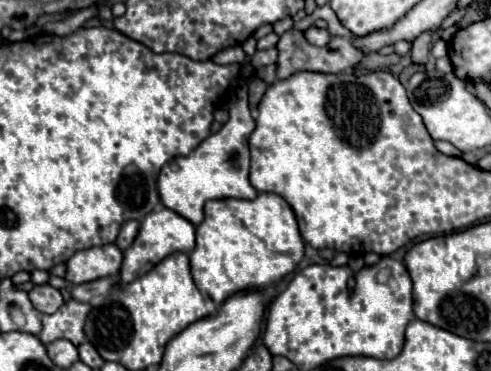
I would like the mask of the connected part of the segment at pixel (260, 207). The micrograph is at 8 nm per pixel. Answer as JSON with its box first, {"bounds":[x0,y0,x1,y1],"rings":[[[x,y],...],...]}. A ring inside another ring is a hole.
{"bounds":[190,192,304,306],"rings":[[[260,192],[256,200],[208,200],[204,220],[196,228],[190,270],[196,286],[218,306],[240,290],[264,290],[294,272],[304,256],[304,240],[290,204],[278,194]]]}

